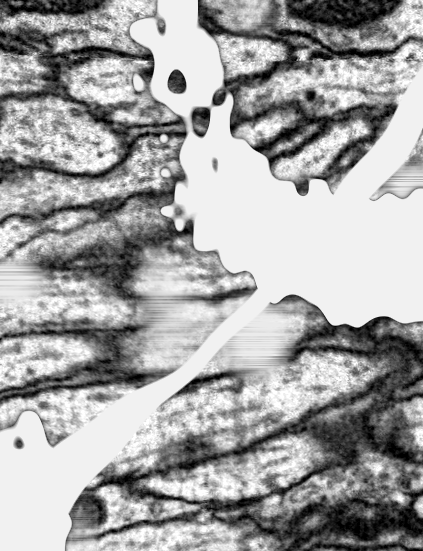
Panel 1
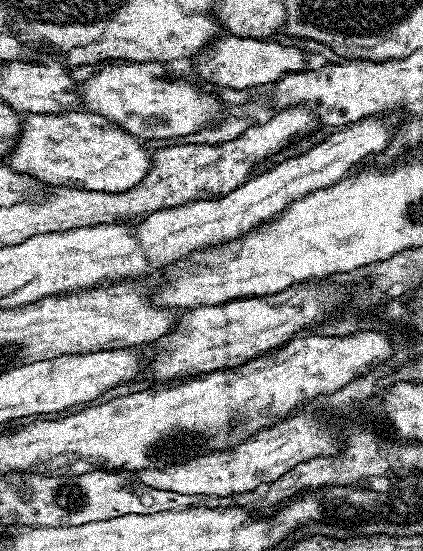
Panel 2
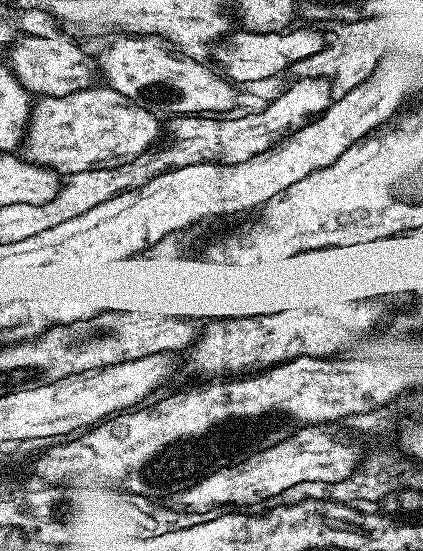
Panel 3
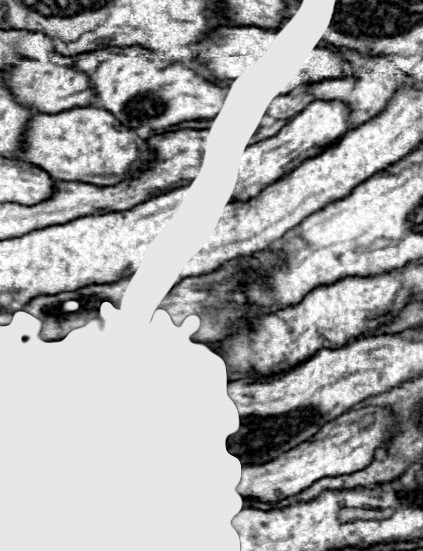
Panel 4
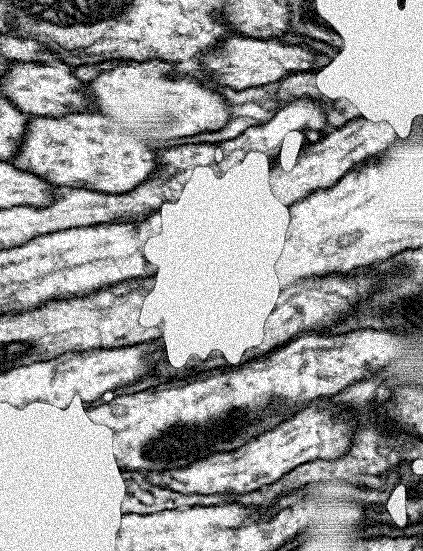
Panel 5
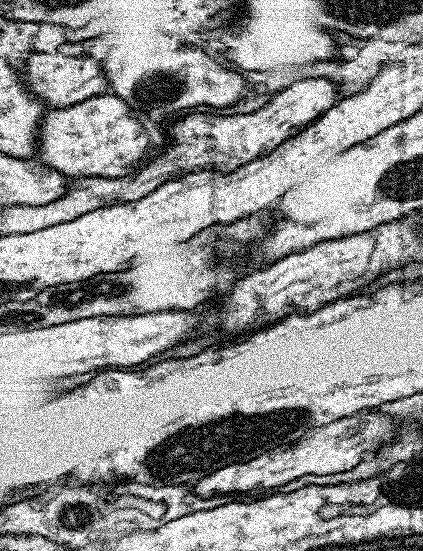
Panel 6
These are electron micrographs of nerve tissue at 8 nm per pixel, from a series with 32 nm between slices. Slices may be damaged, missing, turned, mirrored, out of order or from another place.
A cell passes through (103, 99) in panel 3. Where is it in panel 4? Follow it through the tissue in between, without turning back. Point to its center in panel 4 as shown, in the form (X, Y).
(86, 144)

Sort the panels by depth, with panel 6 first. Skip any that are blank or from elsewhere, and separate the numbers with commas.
6, 4, 3, 5, 2, 1

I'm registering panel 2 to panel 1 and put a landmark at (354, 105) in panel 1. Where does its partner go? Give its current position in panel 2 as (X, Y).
(365, 114)

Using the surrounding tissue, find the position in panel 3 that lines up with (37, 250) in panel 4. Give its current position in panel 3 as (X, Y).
(51, 249)

